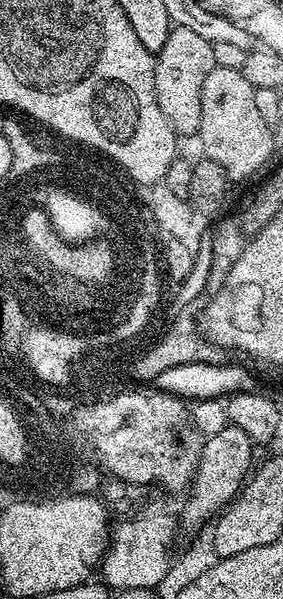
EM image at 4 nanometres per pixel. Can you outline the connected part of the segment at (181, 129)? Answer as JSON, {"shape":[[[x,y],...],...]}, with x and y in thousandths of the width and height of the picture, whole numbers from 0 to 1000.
{"shape":[[[611,42],[601,60],[587,63],[587,73],[572,73],[544,102],[551,165],[562,167],[608,219],[625,227],[703,225],[714,207],[714,140],[724,139],[728,127],[742,127],[742,120],[767,110],[746,70],[728,68],[717,60],[700,60],[671,47]]]}

